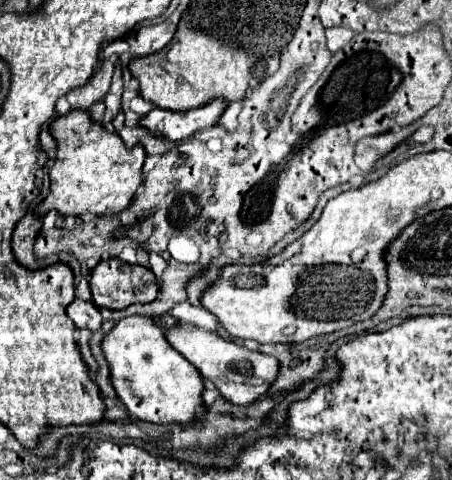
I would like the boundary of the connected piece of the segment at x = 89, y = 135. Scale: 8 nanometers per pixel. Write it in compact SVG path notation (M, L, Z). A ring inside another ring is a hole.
M72 110L68 116L56 118L50 124L50 134L56 140L58 150L50 168L48 198L34 208L36 216L44 216L50 210L56 210L62 216L104 216L128 208L142 184L142 164L146 158L142 146L134 146L132 150L126 148L116 132L110 134L84 110Z

